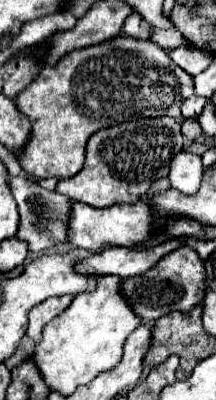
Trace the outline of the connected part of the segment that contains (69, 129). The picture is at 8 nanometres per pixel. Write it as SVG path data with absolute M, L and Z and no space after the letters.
M116 37L112 41L106 41L106 43L100 43L94 47L72 51L72 53L64 55L54 67L44 65L38 79L34 83L30 83L30 87L26 87L16 97L16 107L32 123L32 133L30 133L26 145L16 153L16 159L28 175L34 175L38 179L74 177L84 165L84 149L86 149L86 141L92 133L96 133L98 129L106 129L110 125L134 121L140 117L170 115L170 117L178 119L178 123L184 123L180 105L182 105L182 101L186 101L192 95L194 95L192 77L184 69L180 69L160 45L156 45L152 41Z

